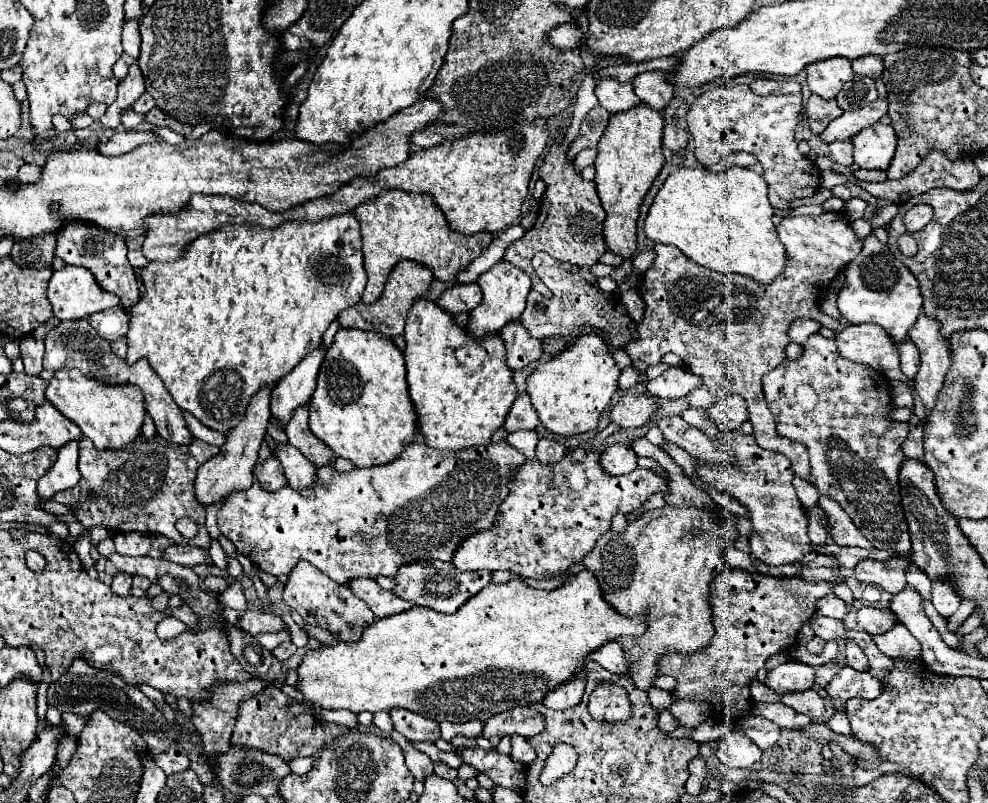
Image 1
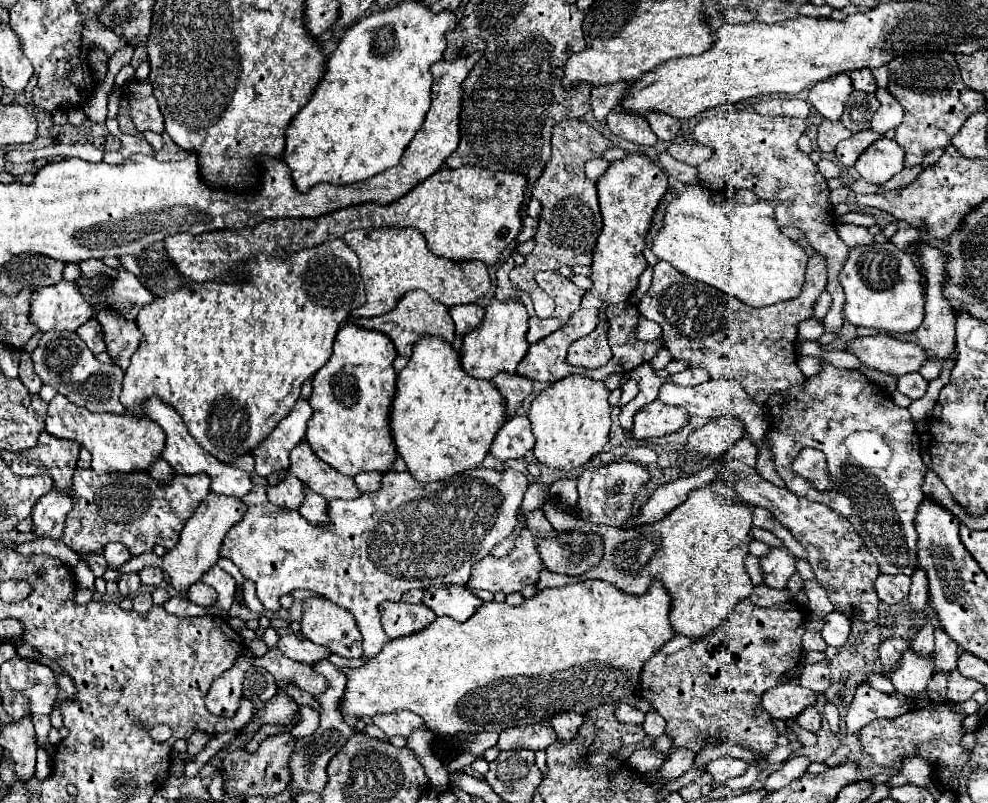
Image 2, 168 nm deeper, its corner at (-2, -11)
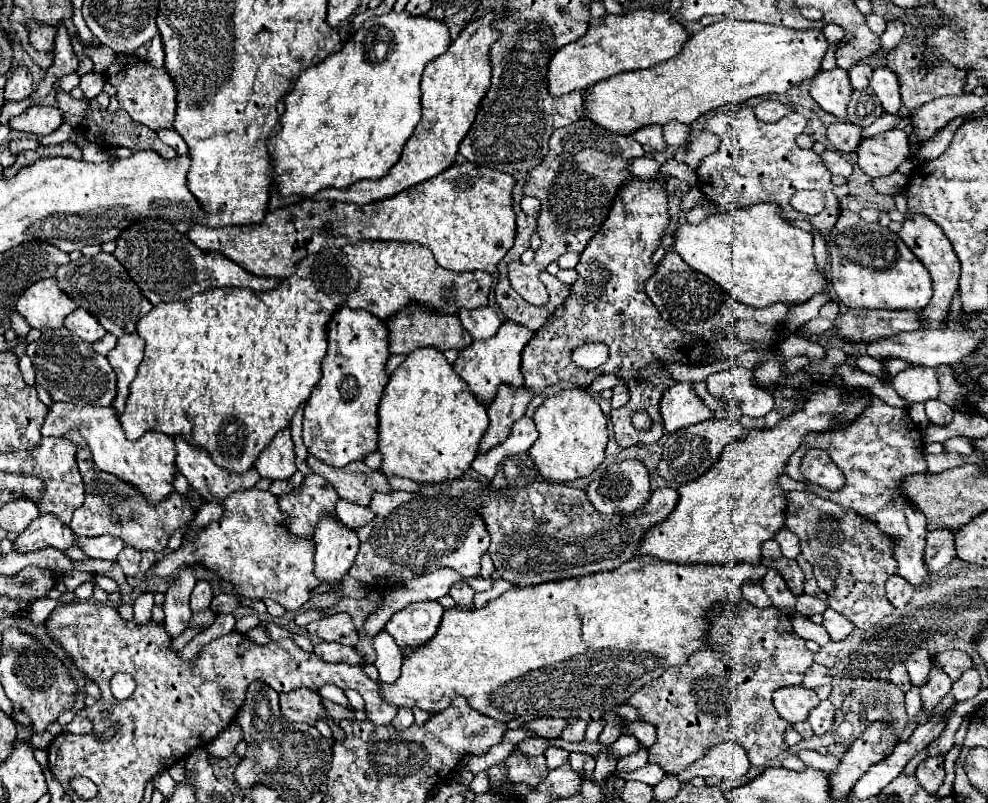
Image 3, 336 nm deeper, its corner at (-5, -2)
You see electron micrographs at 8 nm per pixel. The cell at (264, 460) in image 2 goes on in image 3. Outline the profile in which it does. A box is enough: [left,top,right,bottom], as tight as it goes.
[254,430,296,480]

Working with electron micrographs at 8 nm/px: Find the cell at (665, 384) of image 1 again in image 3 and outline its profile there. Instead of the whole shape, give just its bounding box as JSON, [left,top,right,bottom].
[706,366,774,416]

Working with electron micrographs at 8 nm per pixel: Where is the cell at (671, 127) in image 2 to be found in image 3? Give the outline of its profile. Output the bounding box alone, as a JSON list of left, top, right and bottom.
[662,122,692,148]

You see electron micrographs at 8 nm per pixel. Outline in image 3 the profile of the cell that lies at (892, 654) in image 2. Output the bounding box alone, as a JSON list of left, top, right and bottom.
[890,664,912,694]

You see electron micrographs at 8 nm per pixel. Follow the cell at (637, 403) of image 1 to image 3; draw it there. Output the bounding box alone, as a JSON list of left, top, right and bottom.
[660,382,714,432]

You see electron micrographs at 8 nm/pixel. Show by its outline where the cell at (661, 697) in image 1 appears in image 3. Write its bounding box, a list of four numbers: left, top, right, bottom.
[626,722,656,748]

